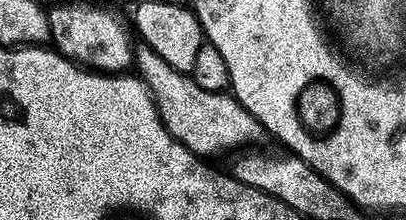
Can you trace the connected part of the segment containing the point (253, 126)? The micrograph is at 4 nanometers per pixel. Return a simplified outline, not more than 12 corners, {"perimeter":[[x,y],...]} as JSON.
{"perimeter":[[145,46],[137,75],[162,125],[195,156],[264,129],[229,91],[196,86]]}

